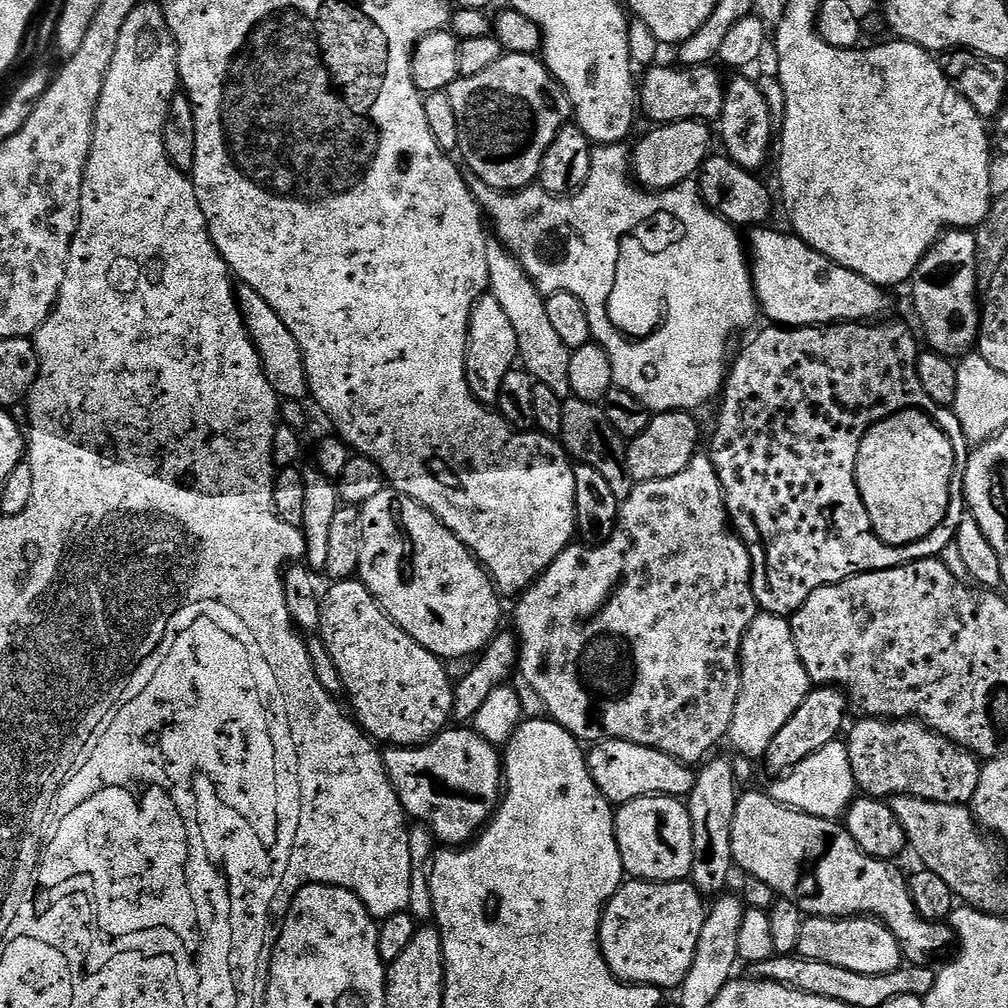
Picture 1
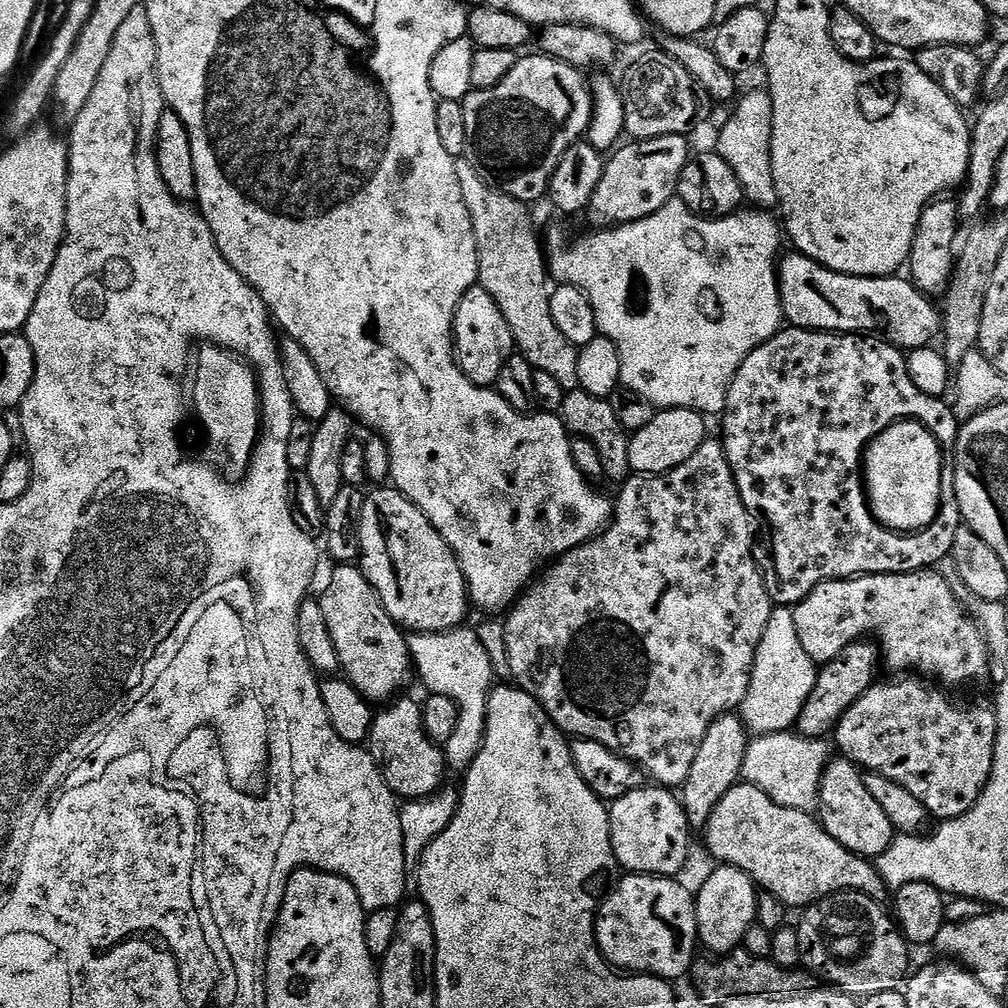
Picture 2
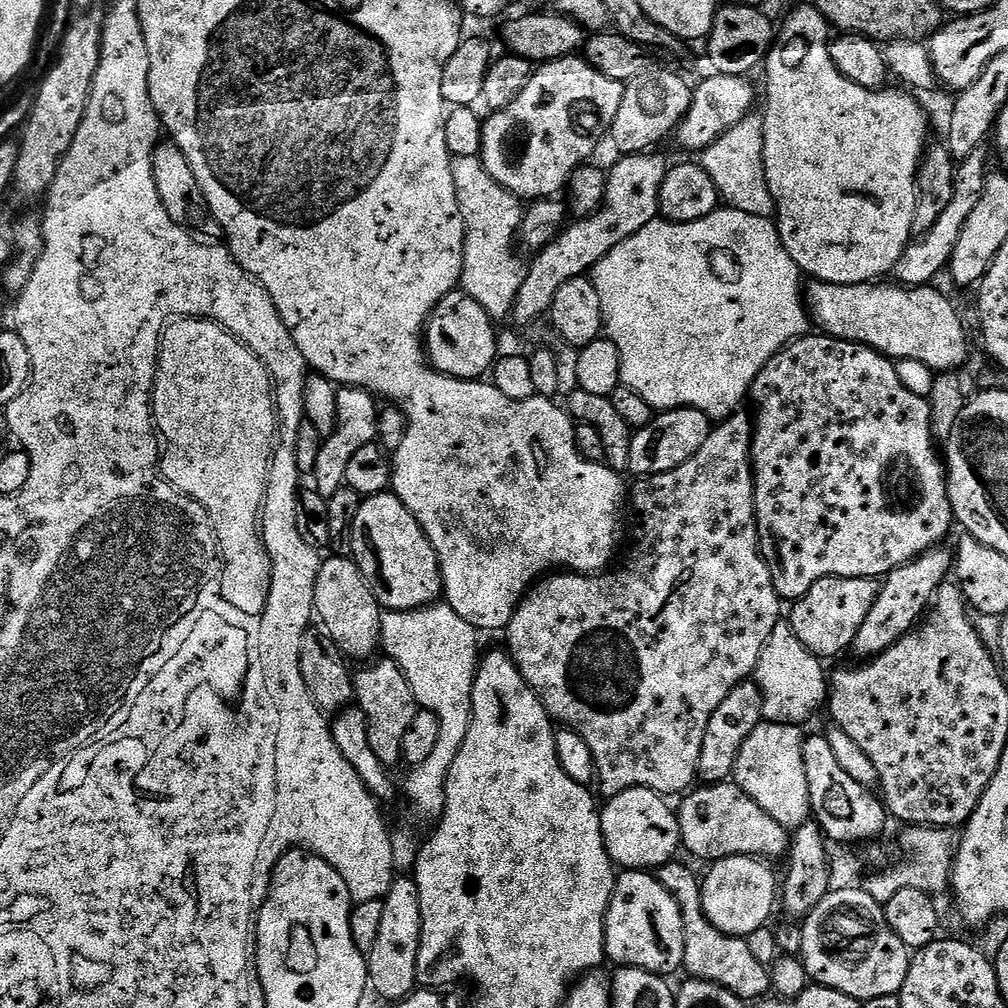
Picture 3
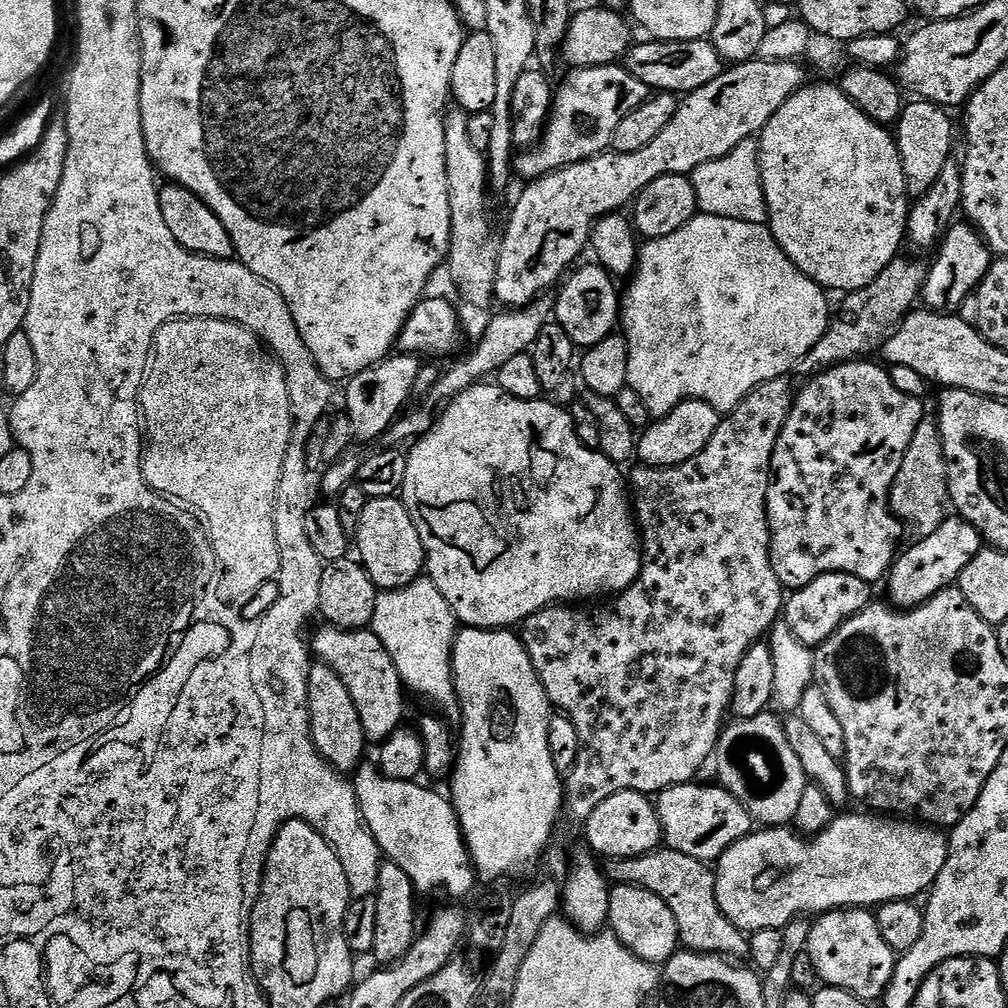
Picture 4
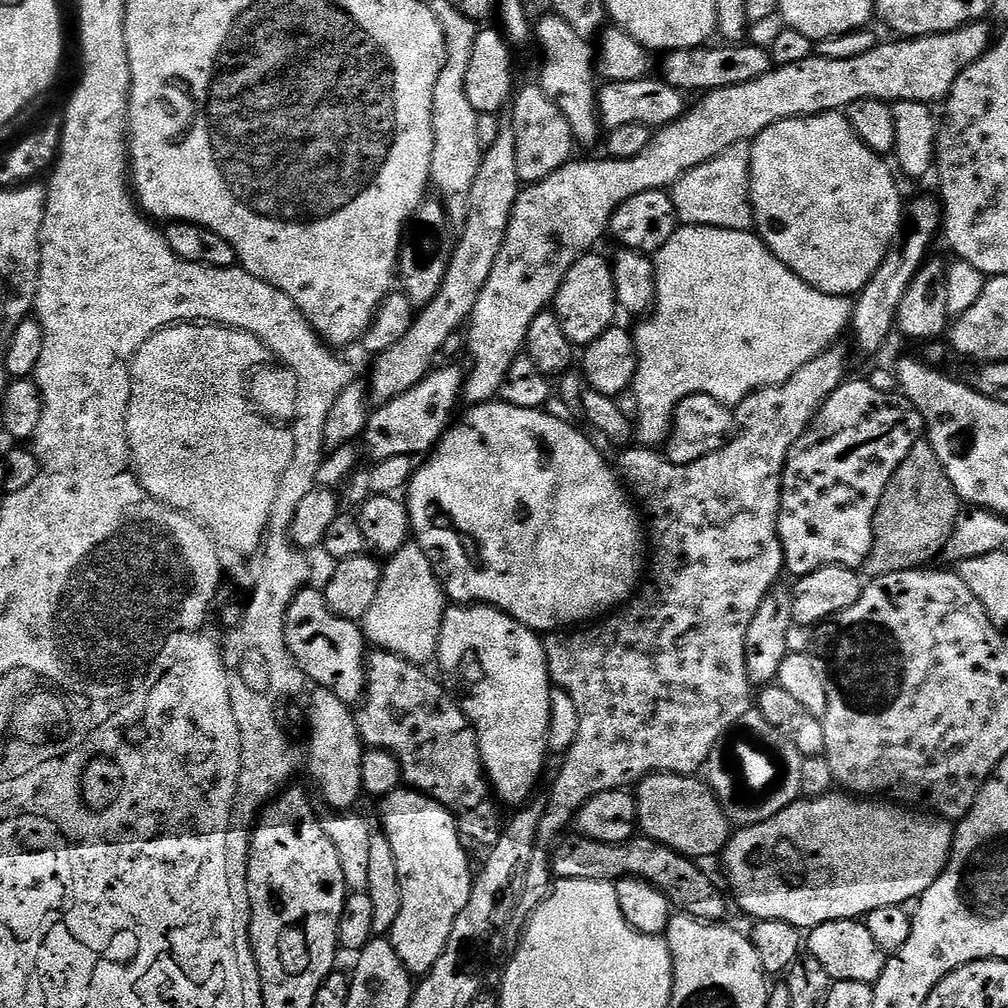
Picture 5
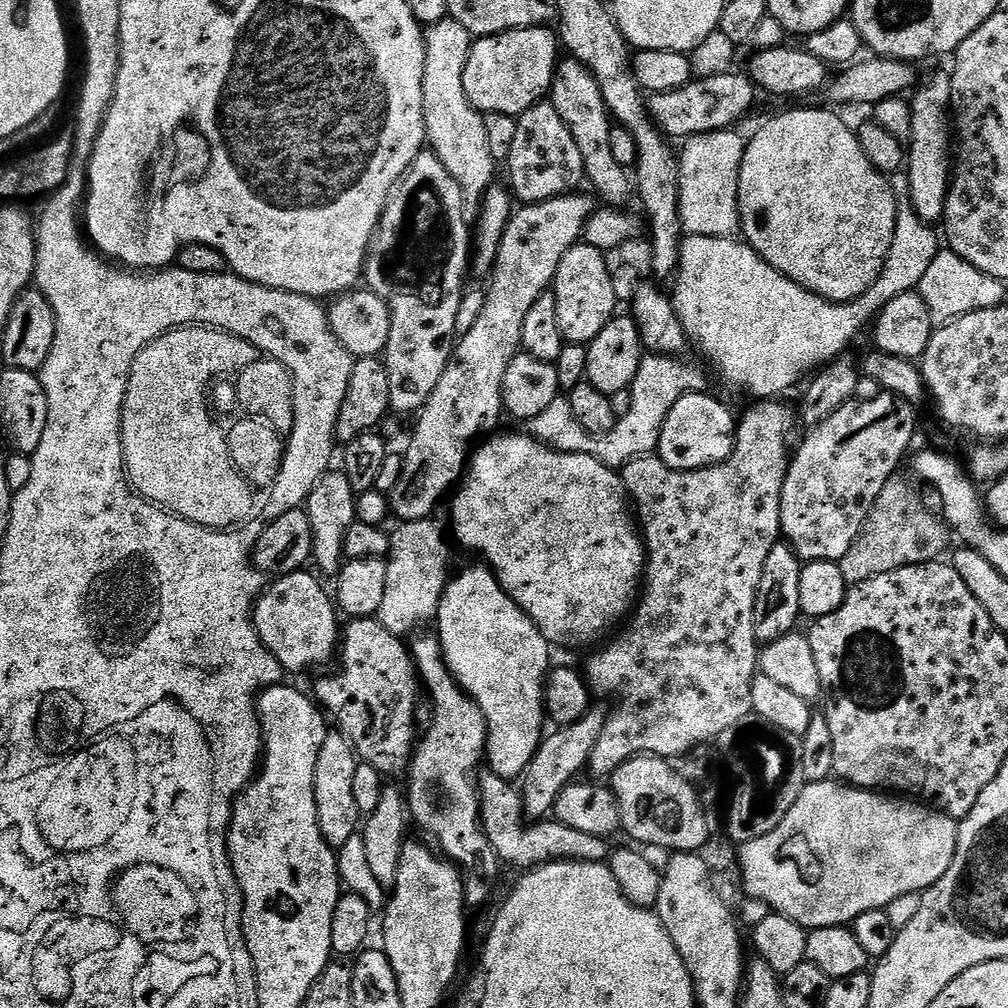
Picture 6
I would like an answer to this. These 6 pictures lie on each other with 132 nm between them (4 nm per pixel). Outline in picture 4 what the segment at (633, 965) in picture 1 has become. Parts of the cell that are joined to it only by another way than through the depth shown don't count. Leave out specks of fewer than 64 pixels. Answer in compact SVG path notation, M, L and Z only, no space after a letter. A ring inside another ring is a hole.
M618 884L609 891L608 897L611 935L617 936L622 946L629 948L635 956L653 966L663 966L681 947L678 922L674 922L670 906L666 906L658 894L650 894L650 890L639 888L637 884Z

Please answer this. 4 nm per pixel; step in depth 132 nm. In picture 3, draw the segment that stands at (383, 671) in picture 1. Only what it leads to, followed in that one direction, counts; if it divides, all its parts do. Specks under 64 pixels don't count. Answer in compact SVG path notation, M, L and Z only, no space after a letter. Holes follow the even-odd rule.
M335 554L329 555L329 557L329 560L327 557L321 563L318 570L318 582L314 590L315 615L319 619L320 616L324 619L323 631L327 632L330 638L334 638L334 642L344 651L344 655L349 661L371 661L382 648L380 603L376 601L376 595L372 592L372 587L368 585L368 579L362 574L362 570L356 565L355 560Z

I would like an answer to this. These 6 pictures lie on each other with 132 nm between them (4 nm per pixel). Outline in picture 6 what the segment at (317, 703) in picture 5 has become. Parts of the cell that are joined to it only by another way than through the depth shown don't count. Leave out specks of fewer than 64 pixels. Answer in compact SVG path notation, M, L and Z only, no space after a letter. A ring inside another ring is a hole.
M339 730L329 731L327 738L322 742L322 750L318 750L318 762L314 766L314 798L318 810L318 826L333 850L346 846L346 842L350 842L350 838L357 835L362 824L358 802L354 802L354 770L357 763L357 754L352 748L352 743L344 737L344 733Z

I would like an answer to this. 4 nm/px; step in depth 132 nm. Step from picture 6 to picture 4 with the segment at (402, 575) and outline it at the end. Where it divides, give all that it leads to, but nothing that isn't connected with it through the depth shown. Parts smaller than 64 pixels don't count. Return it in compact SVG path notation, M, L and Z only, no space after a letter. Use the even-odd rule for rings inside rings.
M421 578L392 592L381 591L376 598L370 630L378 642L386 646L386 654L390 654L390 662L394 662L405 689L441 708L436 710L449 721L459 721L462 709L452 677L452 647L456 641L458 621L450 610L450 602L442 598L442 590L438 590L432 580Z

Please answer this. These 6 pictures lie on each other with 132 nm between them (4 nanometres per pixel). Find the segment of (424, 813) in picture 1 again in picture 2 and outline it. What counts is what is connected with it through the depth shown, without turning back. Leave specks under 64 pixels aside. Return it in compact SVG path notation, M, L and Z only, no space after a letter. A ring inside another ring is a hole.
M396 698L387 705L385 712L377 711L372 718L372 728L368 732L366 747L376 763L380 766L380 771L384 773L386 786L397 798L403 798L405 801L422 800L425 796L434 796L441 791L446 773L446 757L442 751L441 745L435 744L431 738L424 733L424 723L420 717L421 705L415 704L412 700L400 700Z

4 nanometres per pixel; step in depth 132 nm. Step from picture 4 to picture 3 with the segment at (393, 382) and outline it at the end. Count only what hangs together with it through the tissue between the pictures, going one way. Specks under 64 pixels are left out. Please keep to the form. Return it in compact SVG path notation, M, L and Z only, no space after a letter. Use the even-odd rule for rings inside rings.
M341 387L337 391L338 418L334 434L330 434L321 443L318 452L318 462L310 473L311 479L316 479L314 490L325 498L337 494L338 490L345 487L346 469L354 459L354 454L362 450L362 446L373 443L380 434L380 408L377 397L362 388Z

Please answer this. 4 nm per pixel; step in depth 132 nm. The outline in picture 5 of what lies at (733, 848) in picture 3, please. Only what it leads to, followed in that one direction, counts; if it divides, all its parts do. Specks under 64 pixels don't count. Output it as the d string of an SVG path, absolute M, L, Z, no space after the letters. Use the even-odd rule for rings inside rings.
M658 772L635 785L638 828L647 839L656 840L686 857L719 857L728 846L730 821L707 783L703 779L696 779L700 778Z

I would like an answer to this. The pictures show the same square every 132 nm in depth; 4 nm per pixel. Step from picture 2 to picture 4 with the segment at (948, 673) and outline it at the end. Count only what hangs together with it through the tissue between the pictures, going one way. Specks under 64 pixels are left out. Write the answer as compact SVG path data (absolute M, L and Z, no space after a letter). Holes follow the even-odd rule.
M827 572L805 588L797 588L784 601L782 622L794 630L794 638L813 650L819 648L826 638L835 634L852 616L857 616L863 608L868 607L873 599L873 589L854 574L845 572ZM872 596L872 597L871 597Z

